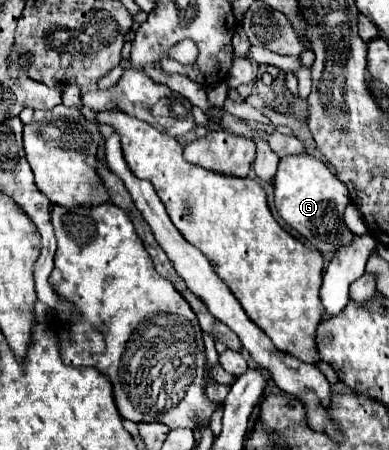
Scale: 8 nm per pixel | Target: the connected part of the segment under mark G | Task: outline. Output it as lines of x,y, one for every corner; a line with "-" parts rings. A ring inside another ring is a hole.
305,152
281,158
273,186
279,216
303,238
307,238
323,256
335,254
341,244
353,242
353,232
349,232
343,224
343,210
351,202
349,192
319,158

